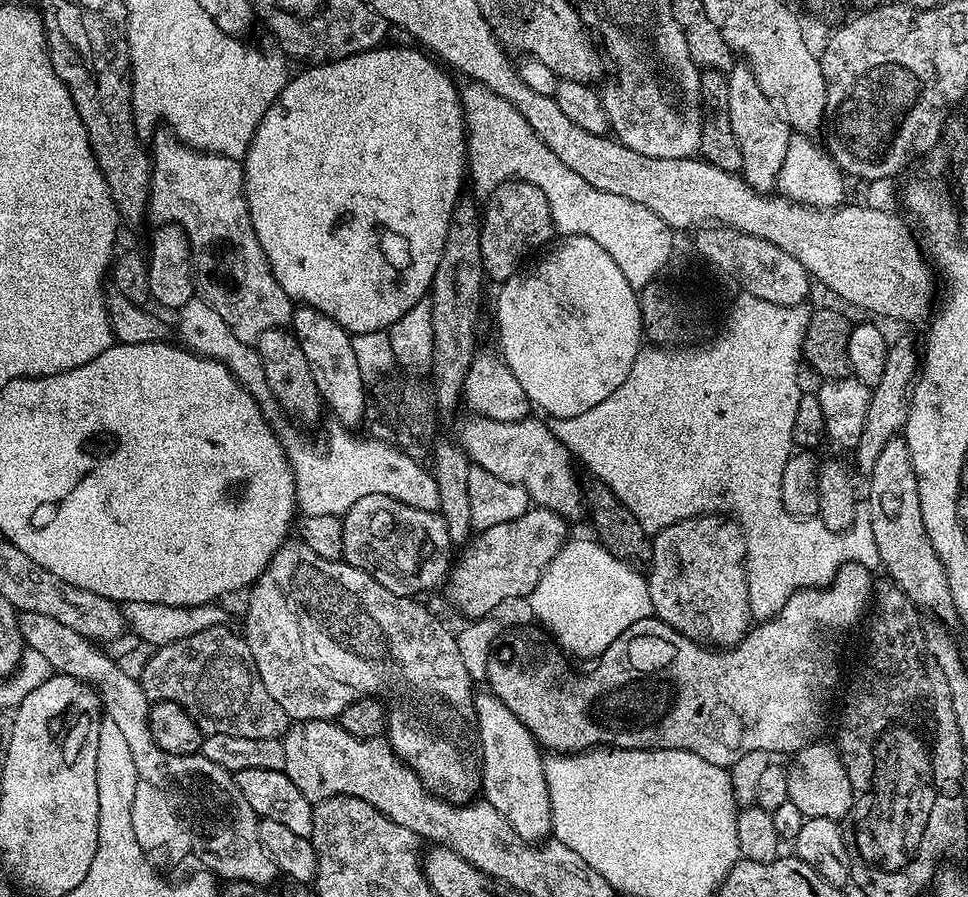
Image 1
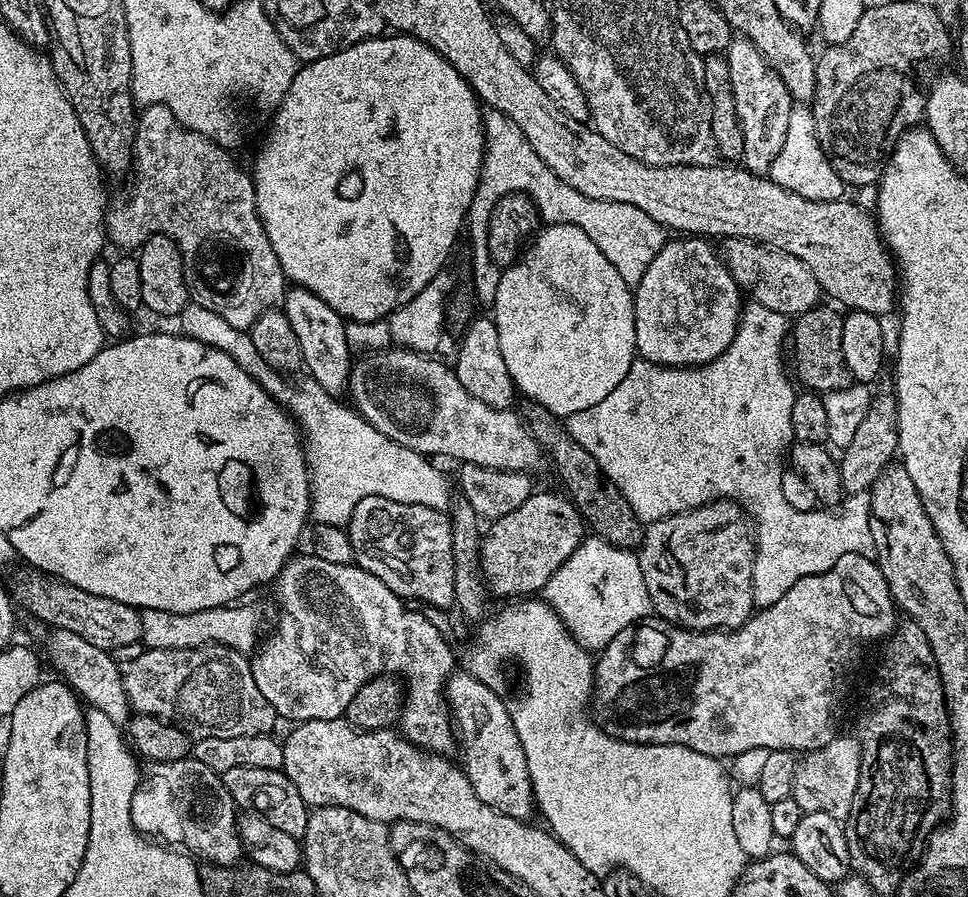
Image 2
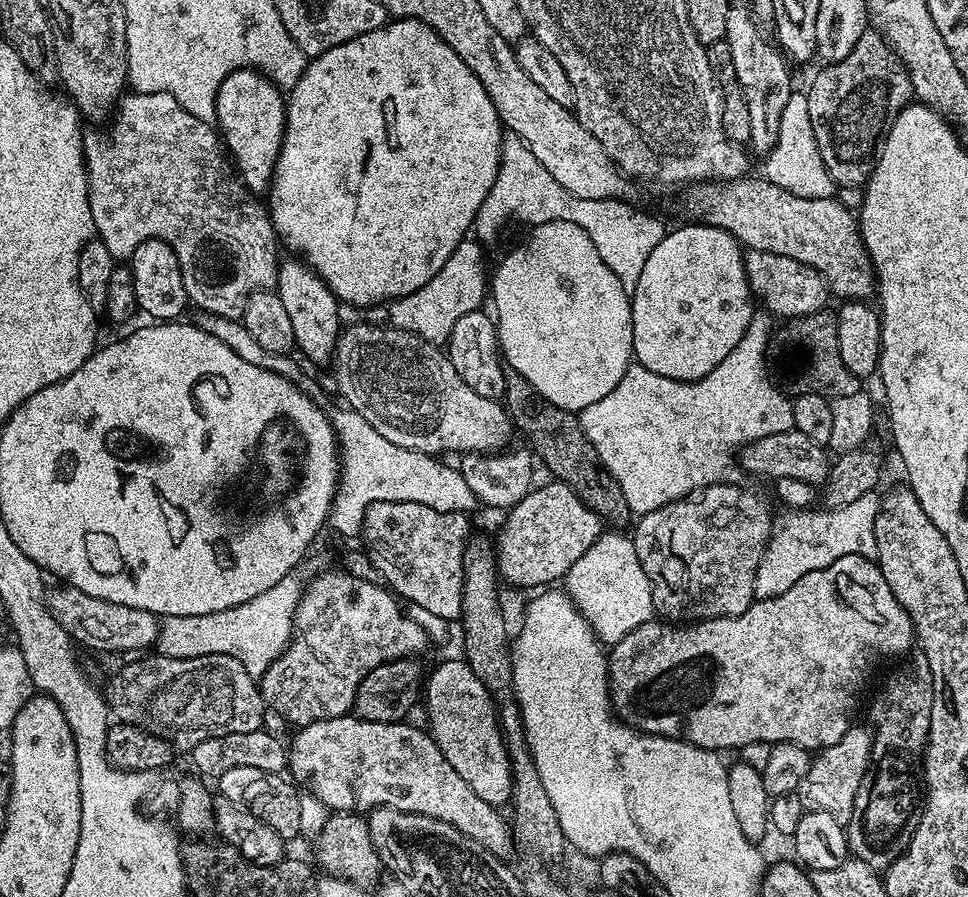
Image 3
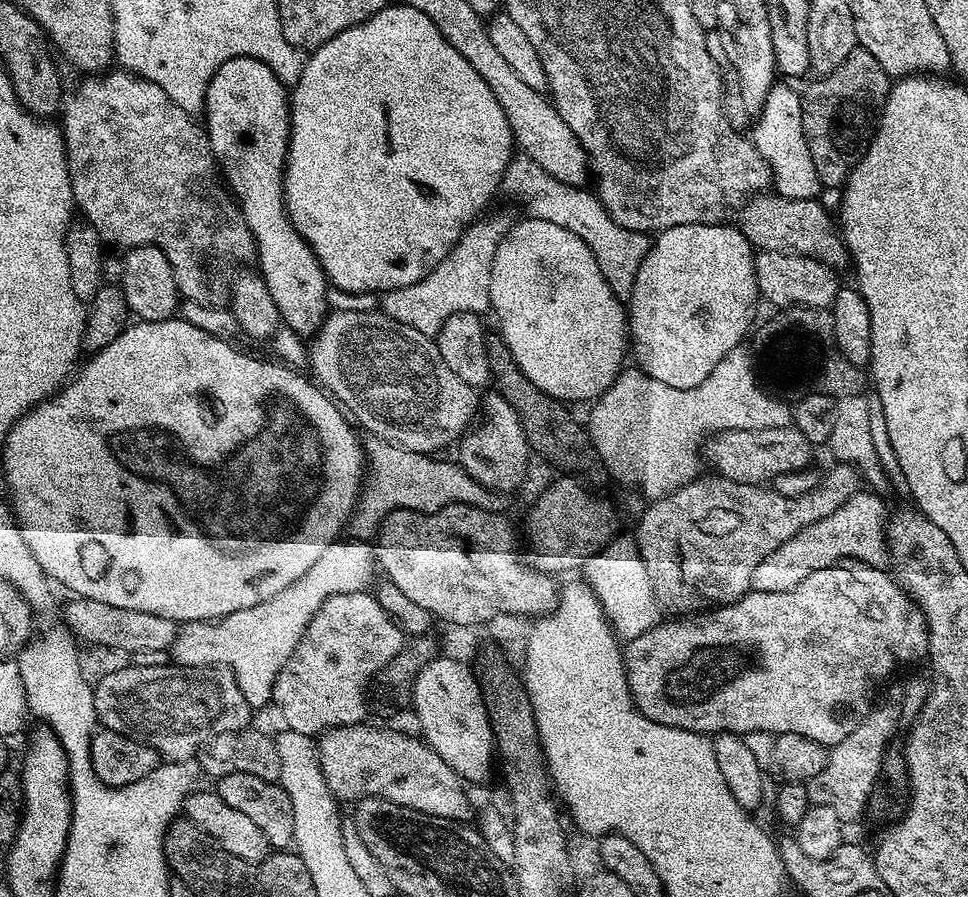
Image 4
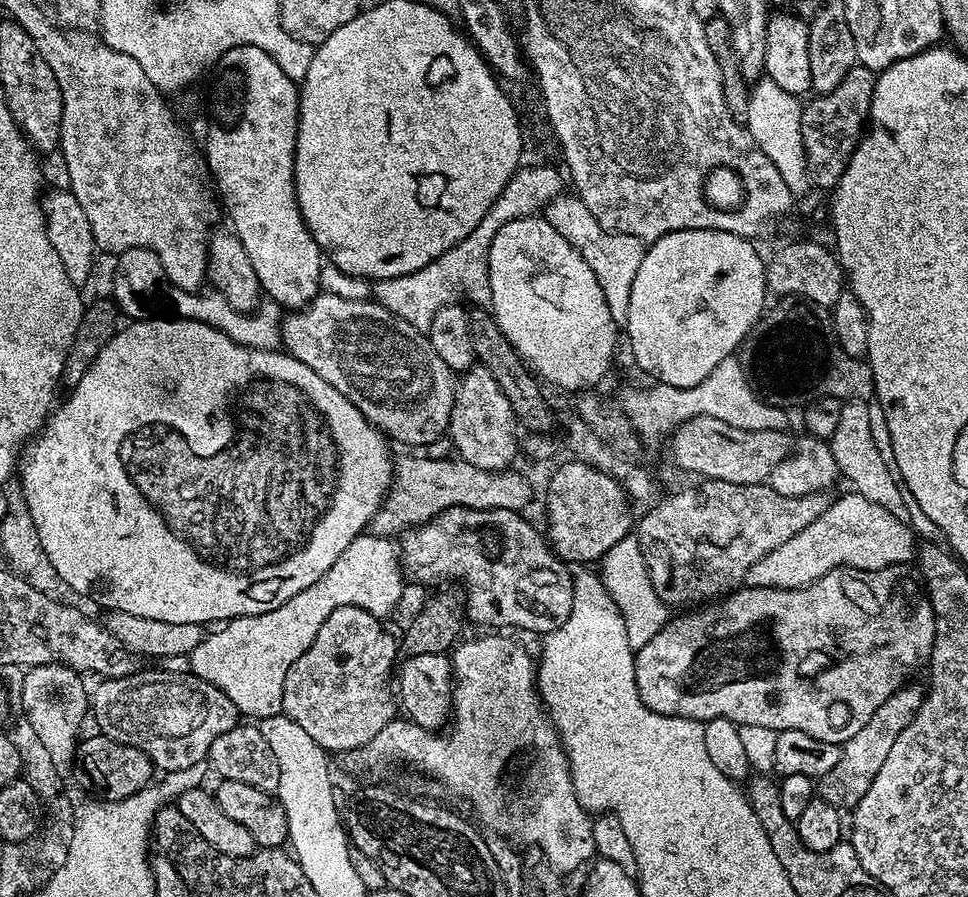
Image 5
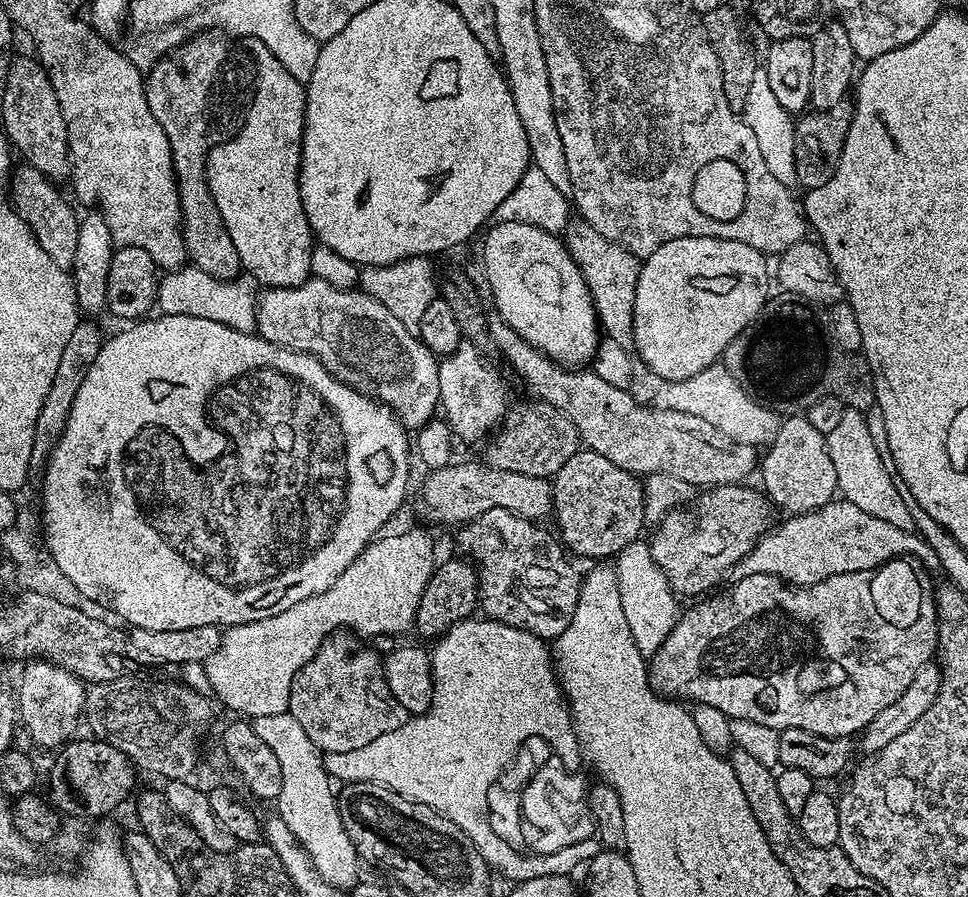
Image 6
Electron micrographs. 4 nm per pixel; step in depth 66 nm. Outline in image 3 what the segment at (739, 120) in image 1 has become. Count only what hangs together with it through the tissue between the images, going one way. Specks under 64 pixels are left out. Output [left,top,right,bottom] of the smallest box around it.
[725,7,794,154]

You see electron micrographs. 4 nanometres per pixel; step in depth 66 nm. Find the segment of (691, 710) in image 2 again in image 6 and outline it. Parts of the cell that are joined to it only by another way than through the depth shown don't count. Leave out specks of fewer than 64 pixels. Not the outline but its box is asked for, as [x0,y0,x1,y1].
[647,558,937,737]

